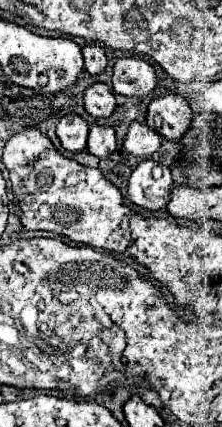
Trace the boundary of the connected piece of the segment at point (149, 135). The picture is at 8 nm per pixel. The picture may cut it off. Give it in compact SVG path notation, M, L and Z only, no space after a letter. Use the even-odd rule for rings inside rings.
M132 122L124 140L124 150L136 158L150 158L154 152L158 152L160 144L162 136L158 136L156 130L148 128L146 124Z

